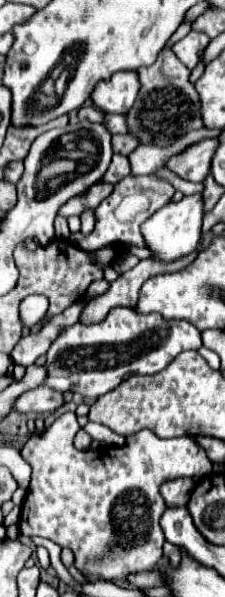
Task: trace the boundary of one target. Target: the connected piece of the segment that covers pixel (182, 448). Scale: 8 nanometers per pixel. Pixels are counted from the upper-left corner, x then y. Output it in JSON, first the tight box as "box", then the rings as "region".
{"box":[19,413,209,581],"region":[[[63,413],[43,433],[33,435],[23,445],[21,455],[33,467],[31,485],[21,507],[19,531],[27,537],[39,535],[67,545],[75,555],[75,567],[85,575],[87,581],[127,581],[127,575],[151,571],[161,559],[165,543],[159,527],[159,517],[165,511],[165,501],[159,493],[159,485],[177,477],[201,477],[209,473],[209,459],[205,449],[191,437],[161,439],[149,429],[141,429],[137,435],[127,437],[123,447],[101,447],[97,451],[77,451],[73,439],[79,431],[75,413]]]}

